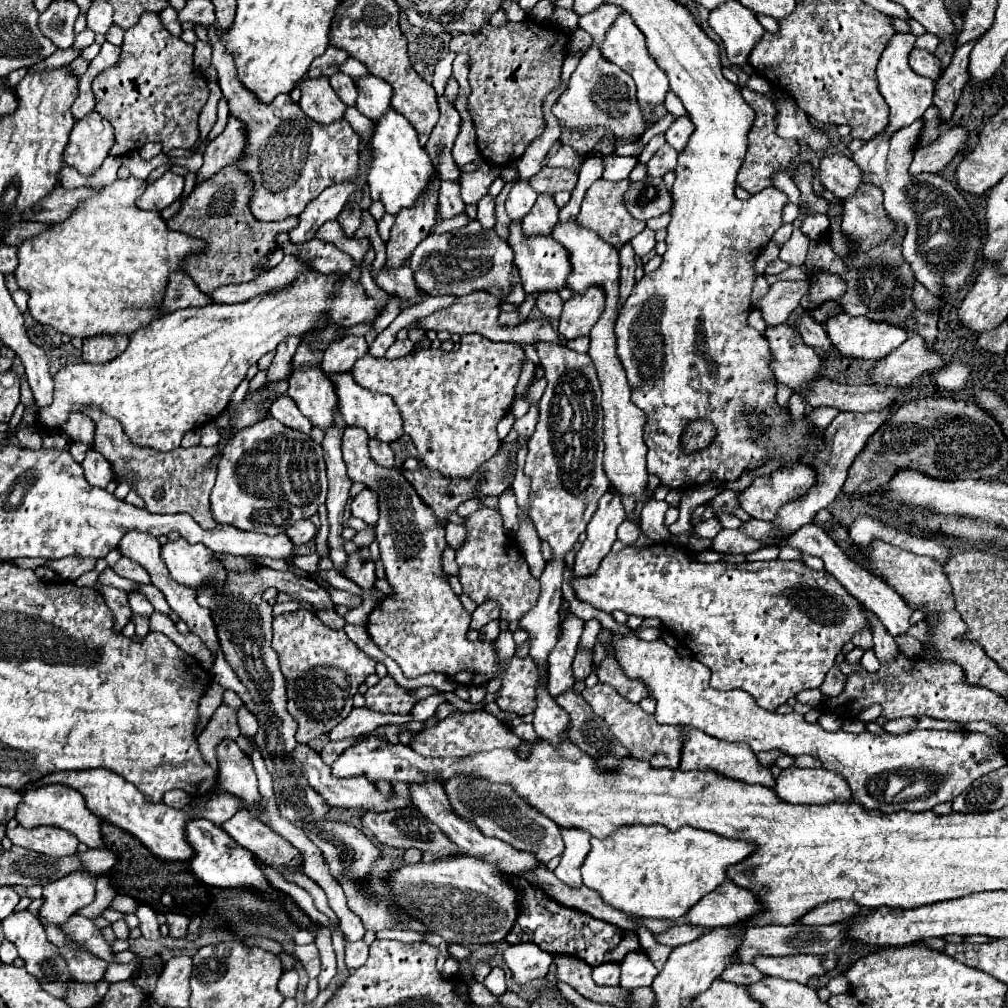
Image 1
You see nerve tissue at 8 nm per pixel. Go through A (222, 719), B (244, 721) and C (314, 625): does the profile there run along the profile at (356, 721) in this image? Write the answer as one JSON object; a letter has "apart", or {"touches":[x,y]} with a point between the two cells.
{"A":"apart","B":"apart","C":{"touches":[341,721]}}

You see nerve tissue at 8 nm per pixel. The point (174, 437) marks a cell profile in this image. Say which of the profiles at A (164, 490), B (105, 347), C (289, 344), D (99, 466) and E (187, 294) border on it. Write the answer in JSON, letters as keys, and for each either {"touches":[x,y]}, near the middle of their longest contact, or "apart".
{"A":{"touches":[125,431]},"B":{"touches":[110,360]},"C":{"touches":[285,337]},"D":"apart","E":{"touches":[192,307]}}

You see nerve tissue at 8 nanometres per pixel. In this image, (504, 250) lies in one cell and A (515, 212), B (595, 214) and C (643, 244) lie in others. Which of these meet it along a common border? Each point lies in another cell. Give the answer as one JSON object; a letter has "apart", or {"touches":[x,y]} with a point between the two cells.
{"A":"apart","B":"apart","C":"apart"}

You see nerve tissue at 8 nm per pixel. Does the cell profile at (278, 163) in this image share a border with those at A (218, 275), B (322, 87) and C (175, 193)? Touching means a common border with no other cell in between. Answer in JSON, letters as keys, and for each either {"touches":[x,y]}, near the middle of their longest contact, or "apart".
{"A":{"touches":[251,197]},"B":{"touches":[315,120]},"C":"apart"}

